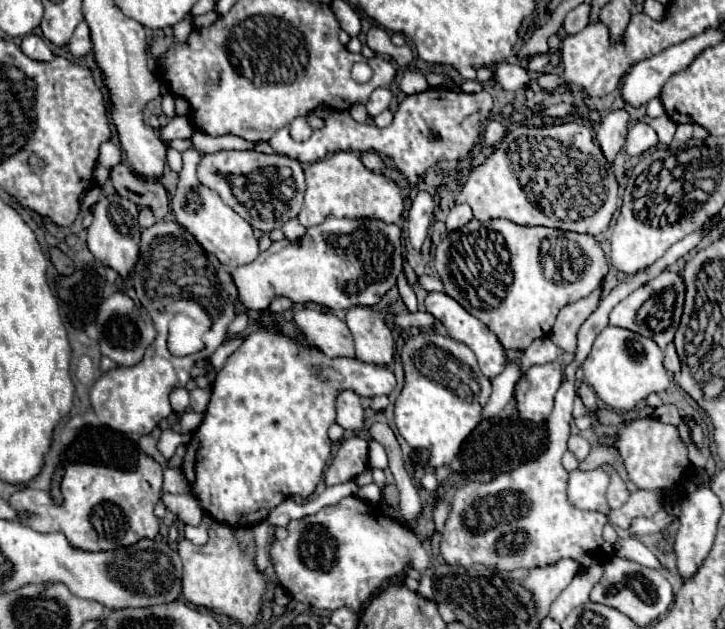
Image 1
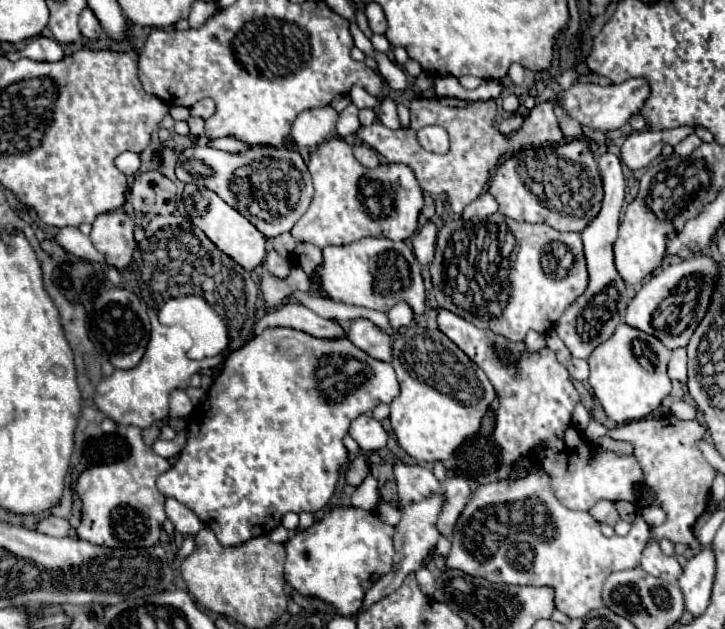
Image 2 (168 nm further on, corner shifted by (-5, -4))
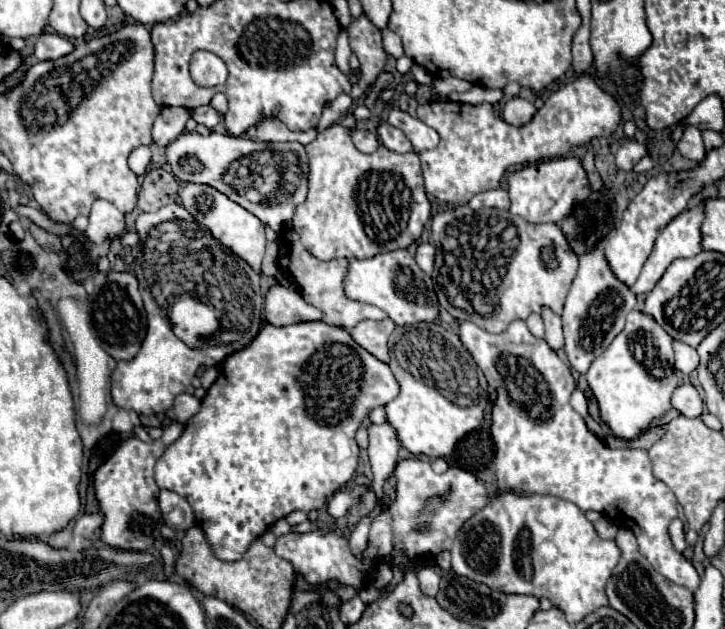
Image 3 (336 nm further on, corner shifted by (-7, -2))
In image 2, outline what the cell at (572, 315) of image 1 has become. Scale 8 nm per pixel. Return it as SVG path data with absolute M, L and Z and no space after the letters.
M604 153L598 161L598 169L602 175L602 185L604 185L604 199L602 199L602 209L600 213L586 225L586 231L580 233L582 243L584 243L584 257L586 257L586 269L588 269L588 287L586 291L562 313L562 317L556 323L556 331L564 345L570 349L570 353L578 359L588 359L590 353L610 339L620 325L620 321L626 315L626 307L630 303L630 297L626 293L626 285L622 277L618 275L614 267L614 253L612 245L618 235L618 221L620 221L620 211L624 203L624 175L622 175L622 163L616 155Z

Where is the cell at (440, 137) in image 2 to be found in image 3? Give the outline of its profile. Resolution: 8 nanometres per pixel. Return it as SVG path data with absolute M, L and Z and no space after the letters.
M398 107L388 113L386 121L390 125L398 127L410 139L410 143L412 143L412 147L414 147L416 153L424 151L424 149L434 149L440 143L440 135L432 127L428 127L420 119L412 117L412 115L404 113L404 111L400 111Z

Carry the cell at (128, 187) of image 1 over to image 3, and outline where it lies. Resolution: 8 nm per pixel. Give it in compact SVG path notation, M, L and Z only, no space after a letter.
M152 169L144 175L140 193L138 193L138 209L140 211L158 211L160 207L174 203L178 197L178 183L172 173L166 169Z

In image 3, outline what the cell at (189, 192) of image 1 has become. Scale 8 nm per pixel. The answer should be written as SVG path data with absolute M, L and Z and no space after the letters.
M184 185L180 191L180 199L184 209L200 223L206 225L210 229L210 233L214 235L214 239L218 239L222 245L226 245L228 249L232 249L238 257L242 257L252 269L260 271L260 263L262 263L262 255L264 255L264 225L258 217L254 217L252 213L248 213L246 209L242 209L240 205L236 205L234 201L230 201L226 195L222 195L220 191L208 187L208 185Z

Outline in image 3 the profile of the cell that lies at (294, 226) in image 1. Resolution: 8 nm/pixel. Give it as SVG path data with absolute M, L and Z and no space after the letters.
M288 229L280 241L280 253L278 253L278 263L280 267L296 279L296 285L300 289L300 295L314 307L318 307L324 313L324 321L328 325L336 325L336 327L344 327L346 331L350 331L356 323L364 321L364 319L386 319L388 315L374 307L374 305L366 305L366 303L358 303L352 301L344 295L342 289L342 281L344 281L344 273L348 267L346 259L330 259L330 261L320 261L316 259L312 253L306 251L306 247L302 245L298 233L294 229Z

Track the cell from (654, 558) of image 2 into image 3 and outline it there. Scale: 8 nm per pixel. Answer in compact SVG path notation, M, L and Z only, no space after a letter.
M460 321L458 335L462 345L474 357L476 365L484 371L488 385L496 387L498 391L490 427L496 443L494 465L498 489L514 493L548 493L578 505L582 511L594 509L608 515L616 525L626 527L636 535L640 553L660 575L674 581L676 585L696 589L700 577L694 565L682 553L674 551L668 537L668 523L678 515L674 493L652 475L652 465L646 451L610 449L586 427L584 419L570 407L570 395L576 389L576 381L570 373L570 367L548 347L548 343L544 339L534 337L524 321L514 321L500 335L492 335L470 321Z

